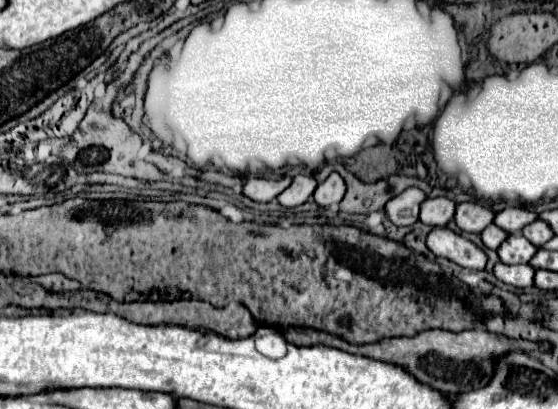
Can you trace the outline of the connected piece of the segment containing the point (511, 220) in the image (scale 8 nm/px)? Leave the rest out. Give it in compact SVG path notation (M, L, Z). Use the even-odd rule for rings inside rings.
M507 207L495 215L493 223L507 233L517 233L535 219L537 219L537 213L533 213L525 207Z

